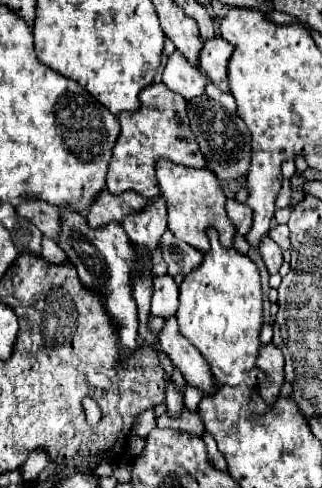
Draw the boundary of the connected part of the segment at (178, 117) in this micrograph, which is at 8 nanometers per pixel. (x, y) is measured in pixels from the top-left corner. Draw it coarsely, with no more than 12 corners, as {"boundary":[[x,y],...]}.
{"boundary":[[163,82],[121,112],[107,190],[159,198],[161,158],[205,168],[187,100]]}

